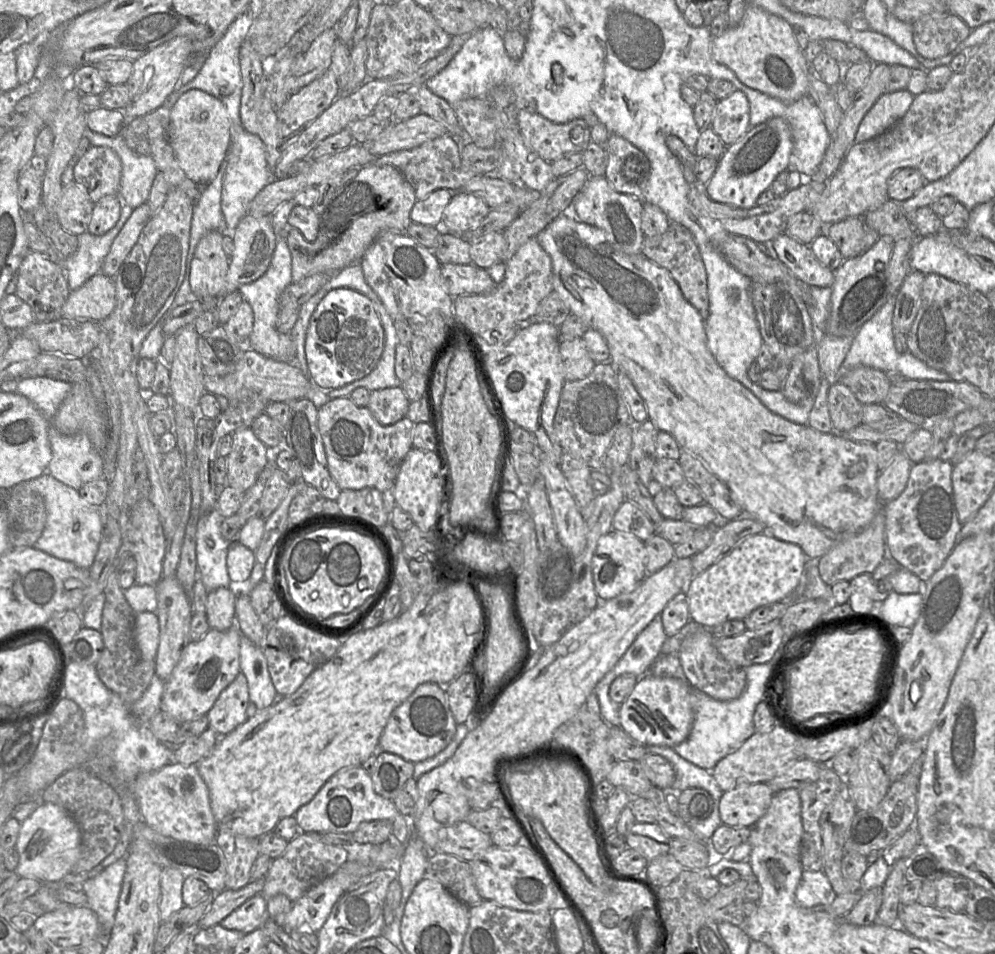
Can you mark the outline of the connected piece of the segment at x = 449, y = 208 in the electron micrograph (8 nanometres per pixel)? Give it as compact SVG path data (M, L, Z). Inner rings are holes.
M464 191L454 192L444 209L441 228L456 235L466 234L479 225L490 211L481 197Z

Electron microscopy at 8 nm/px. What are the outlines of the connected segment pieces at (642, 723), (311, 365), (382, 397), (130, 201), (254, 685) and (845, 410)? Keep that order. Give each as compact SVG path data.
M649 671L638 678L633 691L620 704L620 727L643 745L674 747L690 734L697 705L697 695L688 681L657 677Z
M333 289L314 310L306 332L309 378L322 389L336 389L359 380L375 368L384 344L384 329L371 300L352 289Z
M401 386L372 390L367 408L382 425L392 425L406 417L410 401Z
M86 128L84 137L91 146L111 148L120 157L122 174L118 196L123 204L135 209L147 202L151 186L158 174L153 159L130 150L120 135L107 137Z
M244 635L240 639L240 672L247 680L249 701L254 703L258 710L271 706L277 691L263 650Z
M840 381L832 383L829 387L828 409L833 432L844 432L862 423L863 404Z

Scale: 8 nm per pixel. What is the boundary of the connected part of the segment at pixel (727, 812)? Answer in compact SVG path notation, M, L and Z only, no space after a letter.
M767 783L742 785L723 792L719 801L721 823L751 828L766 813L775 793Z

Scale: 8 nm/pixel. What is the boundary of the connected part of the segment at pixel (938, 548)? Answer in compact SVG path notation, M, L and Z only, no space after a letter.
M939 458L925 459L913 464L903 492L896 499L883 503L887 556L925 582L943 566L957 543L957 536L962 527L954 503L951 478L953 467L951 461Z

